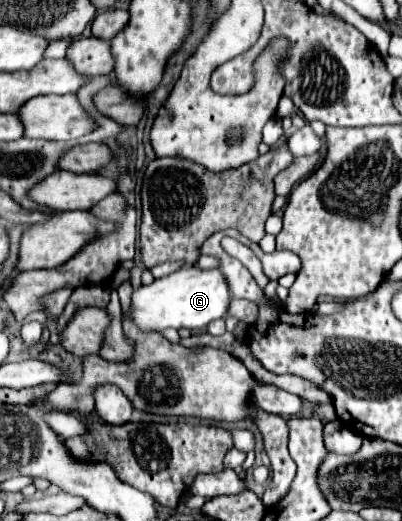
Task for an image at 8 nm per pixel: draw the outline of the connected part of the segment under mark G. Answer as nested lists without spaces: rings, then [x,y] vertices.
[[[183,267],[167,277],[155,279],[151,285],[141,285],[133,289],[129,319],[143,333],[161,333],[169,327],[203,331],[213,319],[219,319],[227,313],[229,301],[229,287],[219,269],[201,271],[197,267]]]

